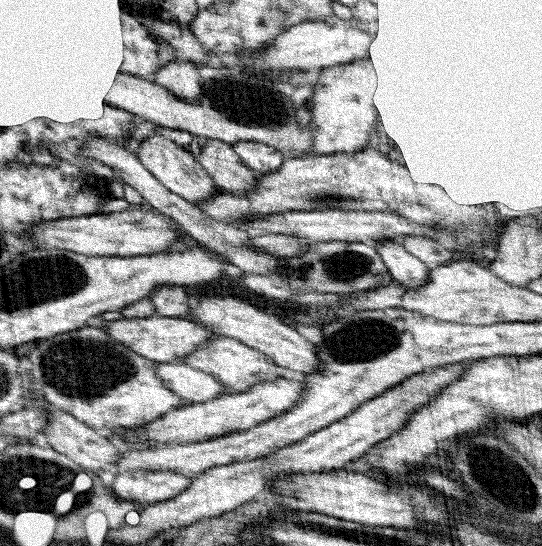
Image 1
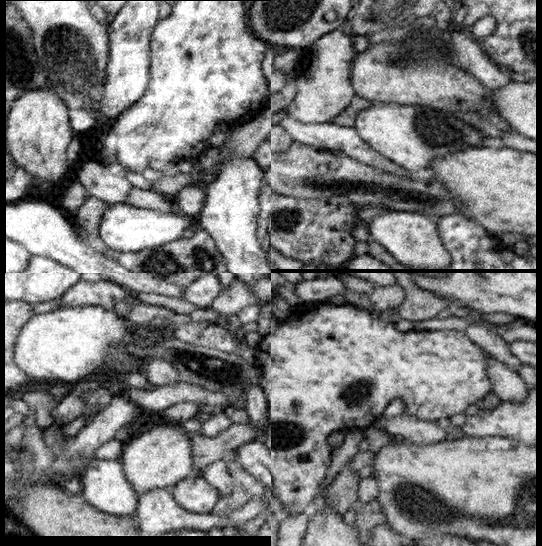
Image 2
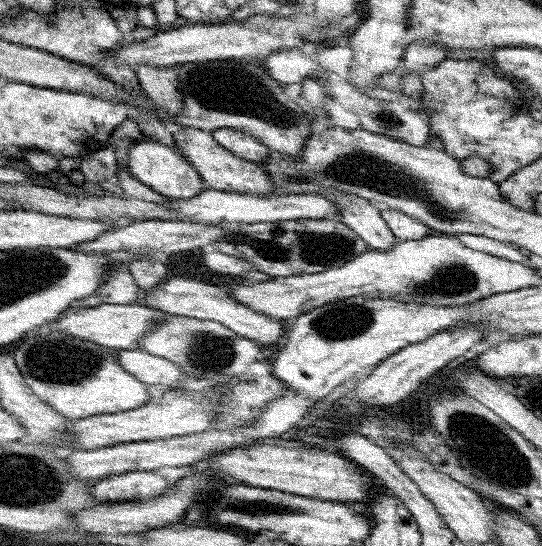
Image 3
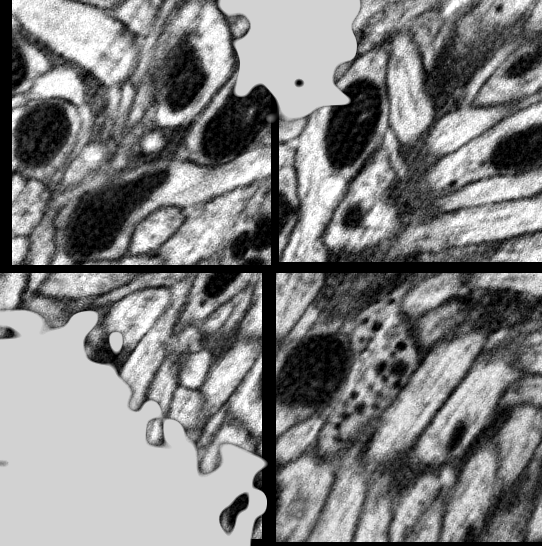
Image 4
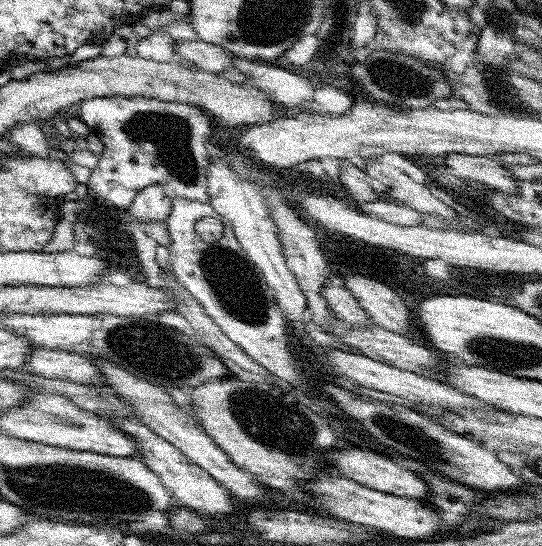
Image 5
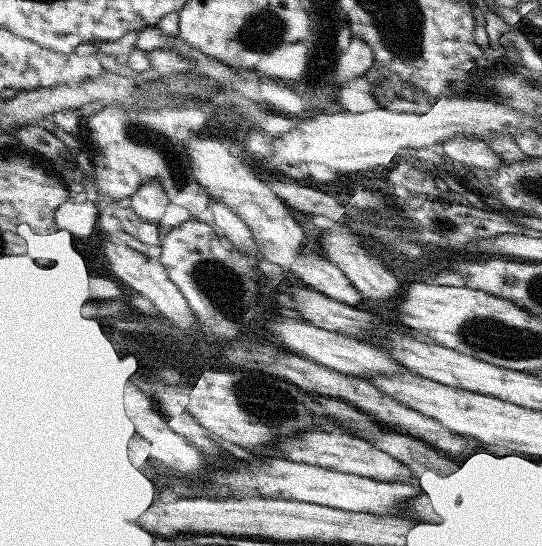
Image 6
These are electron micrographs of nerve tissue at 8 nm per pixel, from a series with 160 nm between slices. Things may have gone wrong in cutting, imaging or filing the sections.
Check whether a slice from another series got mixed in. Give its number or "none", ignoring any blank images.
2

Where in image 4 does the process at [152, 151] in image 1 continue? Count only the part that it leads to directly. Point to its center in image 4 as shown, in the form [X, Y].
[127, 320]

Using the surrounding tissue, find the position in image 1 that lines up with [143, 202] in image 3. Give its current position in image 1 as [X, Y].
[164, 213]

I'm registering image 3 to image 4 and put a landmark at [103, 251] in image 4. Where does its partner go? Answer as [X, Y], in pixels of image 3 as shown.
[204, 107]

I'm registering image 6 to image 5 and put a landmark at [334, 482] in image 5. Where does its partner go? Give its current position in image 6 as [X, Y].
[342, 473]

